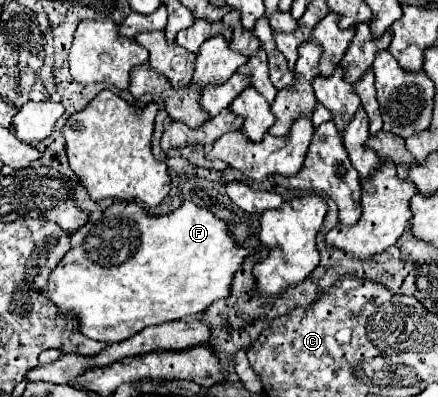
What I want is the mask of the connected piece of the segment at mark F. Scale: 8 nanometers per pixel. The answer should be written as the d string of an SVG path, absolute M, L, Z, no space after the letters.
M189 200L165 216L151 216L133 202L117 202L99 218L91 218L89 224L83 224L69 240L71 248L51 272L51 282L43 294L51 298L63 316L77 318L83 336L105 344L123 342L153 324L181 320L203 312L209 304L229 294L233 272L237 272L243 258L251 254L235 244L223 220Z

